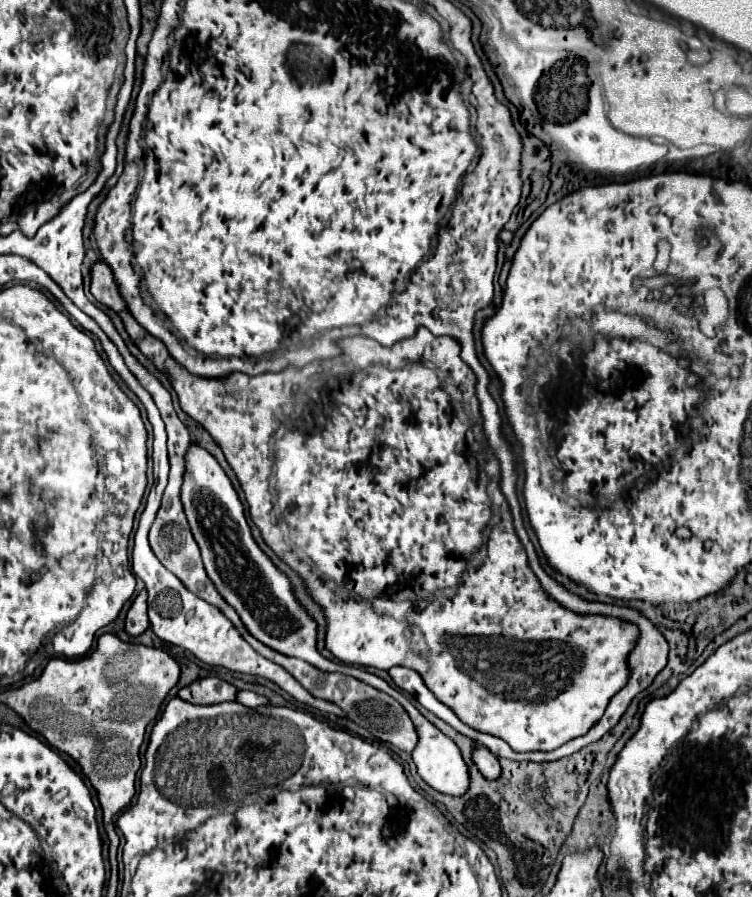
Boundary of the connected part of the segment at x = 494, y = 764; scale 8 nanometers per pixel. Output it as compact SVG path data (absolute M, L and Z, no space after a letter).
M478 746L474 752L474 762L476 762L478 770L484 774L484 778L488 778L488 780L500 778L500 762L488 748Z

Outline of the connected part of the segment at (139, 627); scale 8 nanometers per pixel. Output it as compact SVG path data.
M142 590L136 600L132 602L128 614L126 614L126 632L130 636L140 636L148 626L150 626L150 620L148 620L148 606L146 606L146 590Z

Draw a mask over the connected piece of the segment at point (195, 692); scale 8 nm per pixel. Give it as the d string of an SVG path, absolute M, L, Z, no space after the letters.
M214 676L196 680L178 692L178 696L186 702L208 704L208 706L220 704L220 702L232 702L232 700L236 700L236 694L238 694L236 686L228 684L222 678L214 678Z

